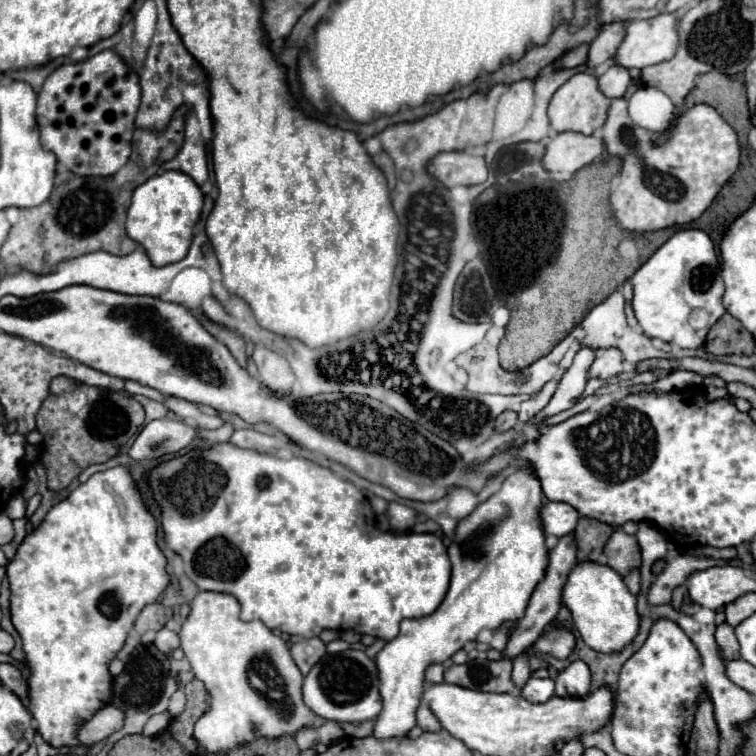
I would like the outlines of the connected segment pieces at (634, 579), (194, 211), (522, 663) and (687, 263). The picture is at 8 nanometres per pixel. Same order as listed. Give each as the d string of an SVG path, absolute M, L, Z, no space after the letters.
M632 568L626 576L624 576L624 582L628 586L628 590L632 594L638 594L640 592L640 570L638 568Z
M170 170L160 176L152 176L134 190L126 218L126 234L144 246L150 262L156 268L178 262L188 254L194 224L202 212L202 200L204 196L198 184L184 172Z
M518 656L514 658L514 670L512 670L512 682L516 688L522 688L530 678L530 666L526 656Z
M678 230L670 240L666 240L650 258L644 262L636 274L630 278L634 286L632 308L638 324L642 326L648 338L660 338L670 344L678 344L682 348L700 348L704 338L716 318L720 318L726 310L722 306L724 282L720 278L720 264L710 236L704 230Z

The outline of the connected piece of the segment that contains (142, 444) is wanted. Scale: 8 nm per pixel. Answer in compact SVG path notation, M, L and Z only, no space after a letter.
M178 418L152 420L138 434L136 442L128 450L134 460L158 458L158 452L178 452L194 438L194 428Z

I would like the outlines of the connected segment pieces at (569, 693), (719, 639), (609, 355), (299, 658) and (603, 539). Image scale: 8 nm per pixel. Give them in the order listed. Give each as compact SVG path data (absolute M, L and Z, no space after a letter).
M582 660L572 662L556 678L556 696L586 698L590 694L590 670Z
M724 622L724 624L718 624L714 638L716 638L716 644L718 644L720 650L722 650L724 660L734 660L734 658L740 656L740 654L738 654L738 640L736 640L734 628L732 628L730 624L726 624L726 622Z
M606 348L592 362L590 376L602 378L602 380L618 376L618 374L622 374L622 362L624 362L624 358L622 358L622 352L618 348Z
M304 638L304 640L294 642L290 646L290 652L300 672L308 674L310 668L326 654L326 644L320 638Z
M580 518L576 526L576 540L578 540L578 562L584 560L598 560L602 554L608 538L612 536L614 526L592 520L592 518Z

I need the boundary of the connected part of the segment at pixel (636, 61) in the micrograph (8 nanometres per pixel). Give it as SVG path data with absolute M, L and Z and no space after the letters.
M674 12L658 14L648 20L632 20L628 24L628 30L620 48L616 50L616 56L614 56L616 64L626 68L646 68L674 58L678 50L678 28L680 28L680 18Z

